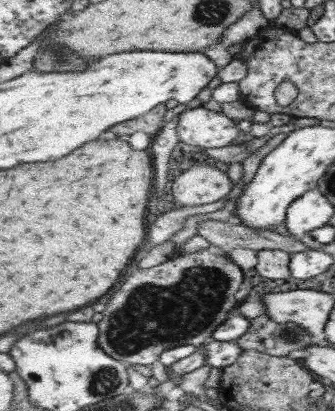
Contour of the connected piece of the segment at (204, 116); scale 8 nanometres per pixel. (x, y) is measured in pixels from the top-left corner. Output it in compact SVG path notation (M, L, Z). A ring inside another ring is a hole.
M215 106L197 107L180 114L176 134L178 140L201 148L233 146L239 138L239 122L227 118Z

